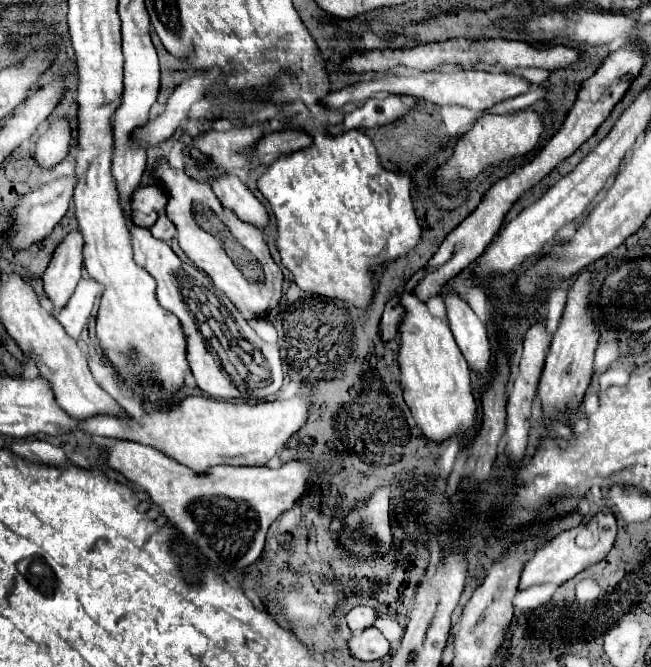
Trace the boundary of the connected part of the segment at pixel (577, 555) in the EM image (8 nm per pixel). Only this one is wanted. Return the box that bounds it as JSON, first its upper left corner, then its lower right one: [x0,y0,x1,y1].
[519,508,617,590]

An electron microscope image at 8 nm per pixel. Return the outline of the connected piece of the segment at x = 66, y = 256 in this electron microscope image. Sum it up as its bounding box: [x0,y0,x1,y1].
[43,232,83,312]

